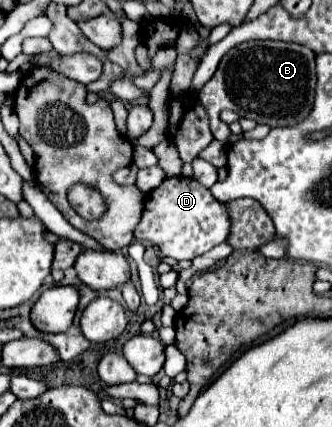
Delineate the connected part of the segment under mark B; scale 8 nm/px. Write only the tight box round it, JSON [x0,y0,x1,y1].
[199,40,315,138]

